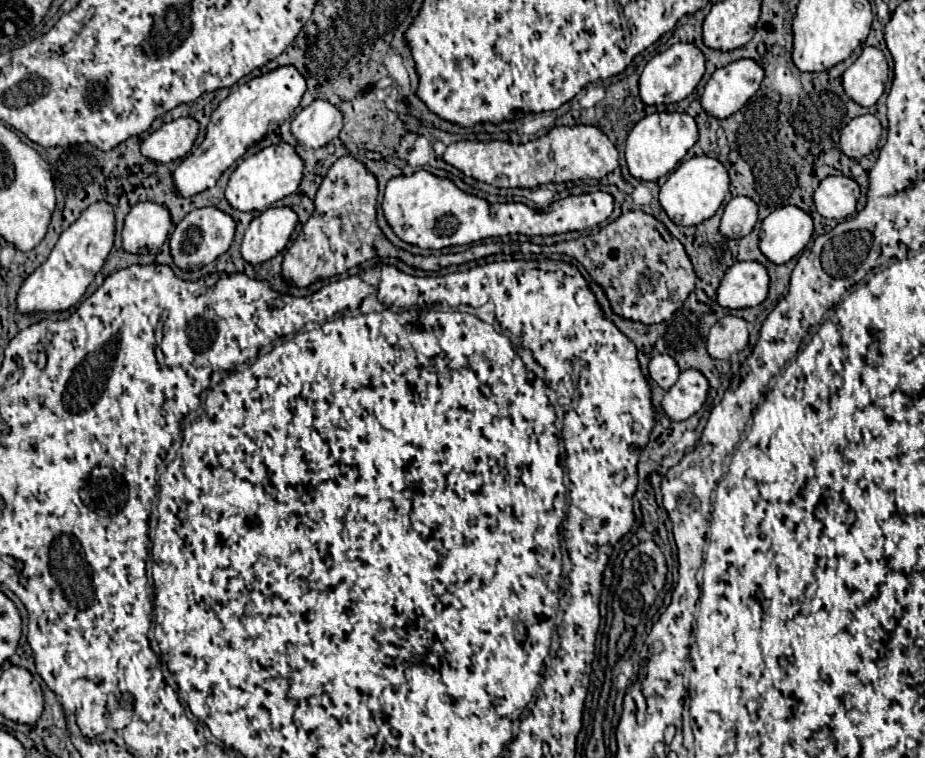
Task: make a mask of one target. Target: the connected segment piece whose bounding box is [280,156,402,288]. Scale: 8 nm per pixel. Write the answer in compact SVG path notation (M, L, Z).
M352 156L338 158L332 168L328 170L326 178L322 180L316 198L314 198L314 214L308 218L308 222L302 226L298 238L294 244L286 250L282 260L282 280L288 280L290 286L306 288L318 280L326 280L332 276L340 276L348 272L350 268L372 260L376 256L380 258L400 258L400 250L394 250L394 246L384 238L376 224L376 198L378 198L378 182L376 178Z

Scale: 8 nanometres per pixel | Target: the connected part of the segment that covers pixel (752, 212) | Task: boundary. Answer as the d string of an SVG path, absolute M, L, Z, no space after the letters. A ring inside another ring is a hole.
M738 196L738 198L732 198L724 206L720 232L722 232L722 236L726 236L730 240L738 240L738 238L746 236L756 226L756 222L758 222L756 202L746 196Z

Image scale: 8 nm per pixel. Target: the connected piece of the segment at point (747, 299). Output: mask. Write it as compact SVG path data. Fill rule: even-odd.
M738 262L726 270L718 286L718 304L722 308L750 308L766 300L768 272L758 262Z

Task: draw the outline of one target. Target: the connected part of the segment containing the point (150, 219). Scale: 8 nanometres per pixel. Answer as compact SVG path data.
M138 202L124 220L122 248L130 254L148 254L158 250L172 226L170 212L154 202Z

